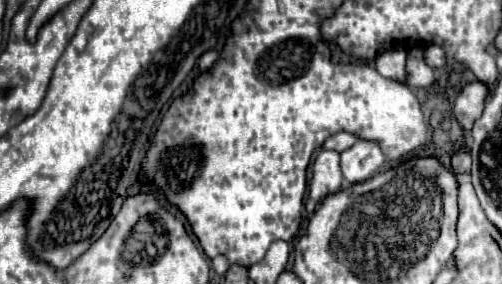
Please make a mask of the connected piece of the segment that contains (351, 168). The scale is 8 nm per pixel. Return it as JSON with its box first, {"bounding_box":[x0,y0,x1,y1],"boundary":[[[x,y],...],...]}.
{"bounding_box":[341,138,385,184],"boundary":[[[359,138],[349,150],[341,152],[341,170],[349,184],[365,182],[379,172],[385,164],[385,156],[377,142]]]}

